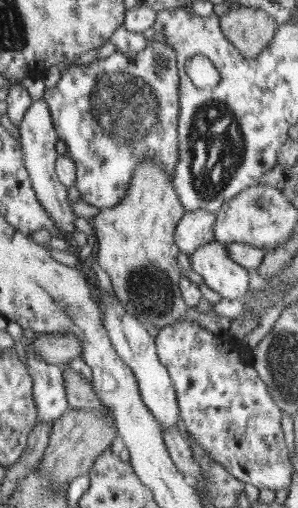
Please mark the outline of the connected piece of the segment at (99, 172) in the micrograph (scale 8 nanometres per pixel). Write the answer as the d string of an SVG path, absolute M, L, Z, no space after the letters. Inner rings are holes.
M155 32L152 38L147 39L146 47L142 51L138 53L116 51L108 57L94 60L89 66L81 66L78 64L77 66L74 65L72 69L61 68L61 78L56 86L53 88L45 88L42 98L45 99L49 107L56 134L58 134L59 139L66 144L67 155L74 160L77 169L77 180L75 185L86 203L94 205L94 207L98 207L100 210L118 205L127 194L127 189L130 187L131 179L135 174L135 168L139 165L140 161L148 157L149 159L153 159L169 177L172 177L173 182L175 167L179 160L179 137L176 131L181 108L179 85L180 76L178 75L175 51L172 46L167 44L165 35L162 32Z

